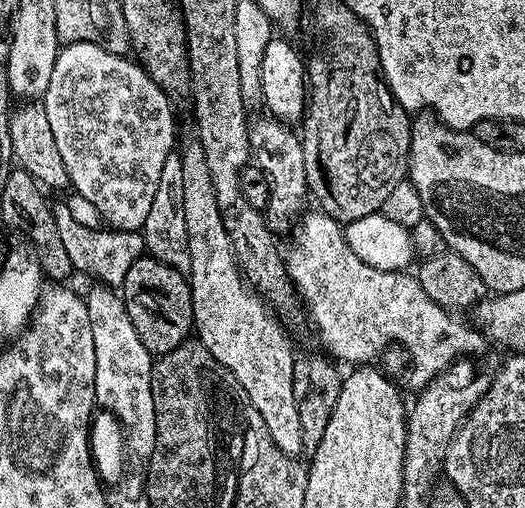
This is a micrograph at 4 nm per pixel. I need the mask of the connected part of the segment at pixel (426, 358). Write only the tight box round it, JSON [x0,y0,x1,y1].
[282,211,489,391]

